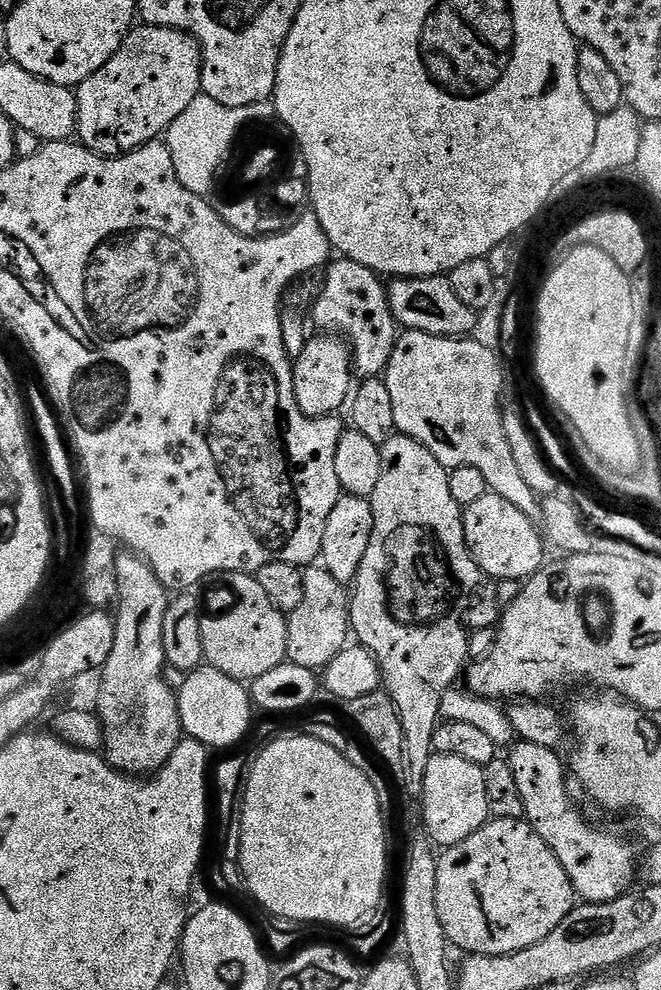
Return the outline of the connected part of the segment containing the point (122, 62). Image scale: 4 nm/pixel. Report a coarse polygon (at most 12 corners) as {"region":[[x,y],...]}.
{"region":[[133,27],[75,89],[79,143],[123,156],[201,95],[199,44]]}

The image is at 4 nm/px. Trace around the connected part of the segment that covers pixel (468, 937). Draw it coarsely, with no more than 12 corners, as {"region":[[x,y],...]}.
{"region":[[527,819],[436,861],[449,945],[505,956],[577,907]]}

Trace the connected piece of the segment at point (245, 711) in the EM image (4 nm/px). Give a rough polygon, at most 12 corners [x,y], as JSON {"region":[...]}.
{"region":[[211,666],[183,677],[183,735],[210,750],[248,732],[243,683]]}

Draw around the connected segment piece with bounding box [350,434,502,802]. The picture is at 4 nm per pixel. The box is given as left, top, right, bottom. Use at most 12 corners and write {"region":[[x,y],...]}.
{"region":[[380,445],[350,628],[424,799],[442,694],[502,615],[449,469]]}

